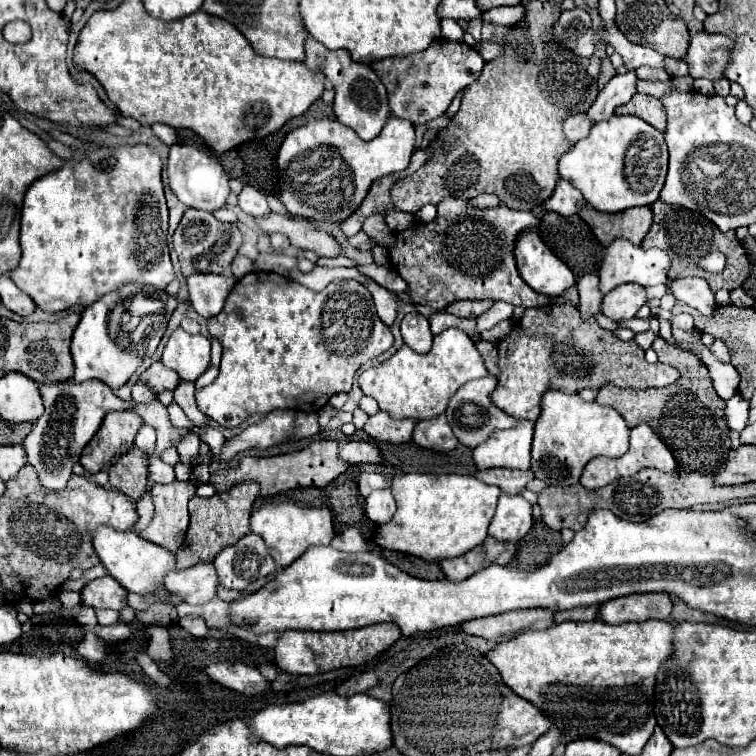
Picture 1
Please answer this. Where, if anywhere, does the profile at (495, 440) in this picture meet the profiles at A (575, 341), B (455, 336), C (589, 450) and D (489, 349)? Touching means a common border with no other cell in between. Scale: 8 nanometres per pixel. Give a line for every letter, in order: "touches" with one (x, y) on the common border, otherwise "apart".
A: touches (526, 420)
B: apart
C: touches (531, 445)
D: apart

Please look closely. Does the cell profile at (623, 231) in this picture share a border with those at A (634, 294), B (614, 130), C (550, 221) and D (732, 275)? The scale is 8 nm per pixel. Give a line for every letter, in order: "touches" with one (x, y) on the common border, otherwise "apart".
A: apart
B: touches (617, 211)
C: touches (591, 230)
D: touches (650, 226)

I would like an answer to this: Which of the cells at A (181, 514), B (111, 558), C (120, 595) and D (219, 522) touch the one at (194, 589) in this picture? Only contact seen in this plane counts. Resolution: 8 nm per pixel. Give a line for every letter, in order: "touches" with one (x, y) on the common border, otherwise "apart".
A: apart
B: touches (165, 577)
C: apart
D: touches (194, 565)

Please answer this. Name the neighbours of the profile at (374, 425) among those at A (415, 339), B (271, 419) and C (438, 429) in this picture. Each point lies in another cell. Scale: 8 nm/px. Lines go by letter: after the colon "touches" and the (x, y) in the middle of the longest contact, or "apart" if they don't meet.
A: apart
B: apart
C: touches (412, 430)

